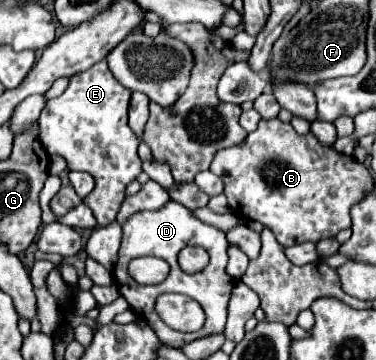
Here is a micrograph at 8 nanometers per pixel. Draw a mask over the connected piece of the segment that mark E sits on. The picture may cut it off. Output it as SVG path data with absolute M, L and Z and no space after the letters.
M103 60L75 74L67 90L51 98L39 116L39 136L47 154L65 156L69 170L85 170L95 178L95 188L83 202L93 210L99 226L107 226L115 220L127 184L141 174L141 160L137 156L141 140L127 124L129 100L131 92L113 78L107 60Z

